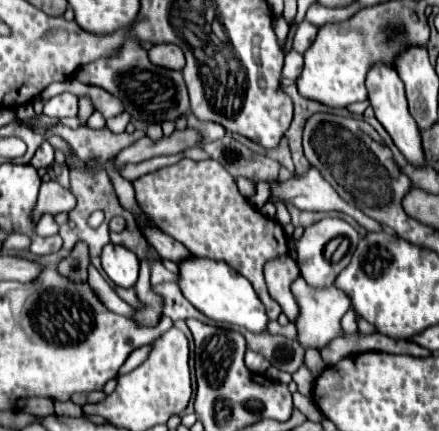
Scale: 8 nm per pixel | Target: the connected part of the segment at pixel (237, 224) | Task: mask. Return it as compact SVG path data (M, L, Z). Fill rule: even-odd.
M181 158L177 164L171 164L163 170L145 174L145 176L133 180L131 184L133 184L135 200L137 200L139 208L165 234L169 234L175 240L179 240L181 244L185 244L185 248L189 248L191 254L213 258L213 260L223 260L233 270L243 274L253 284L257 296L265 304L265 310L269 312L269 320L277 320L277 316L281 314L281 306L267 294L267 286L265 286L265 280L263 280L263 266L265 266L267 260L271 260L275 256L281 256L281 254L287 254L287 250L289 250L287 236L285 236L283 226L279 222L263 216L257 208L253 208L247 202L245 196L239 194L233 176L229 176L229 172L225 172L225 168L221 168L221 164L217 164L217 160L195 162L191 158Z

